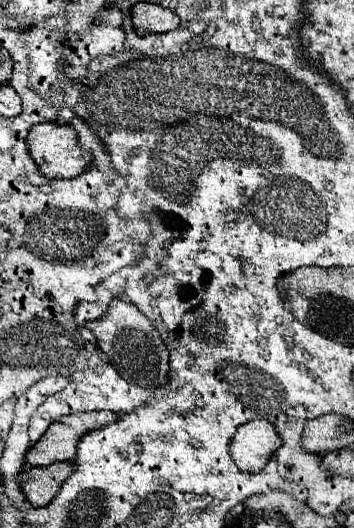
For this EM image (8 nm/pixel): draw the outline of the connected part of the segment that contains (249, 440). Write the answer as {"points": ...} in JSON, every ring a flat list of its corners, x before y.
{"points":[[257,418,237,426,237,432,229,442,229,454,241,472,257,474,265,468,279,444,275,426]]}

